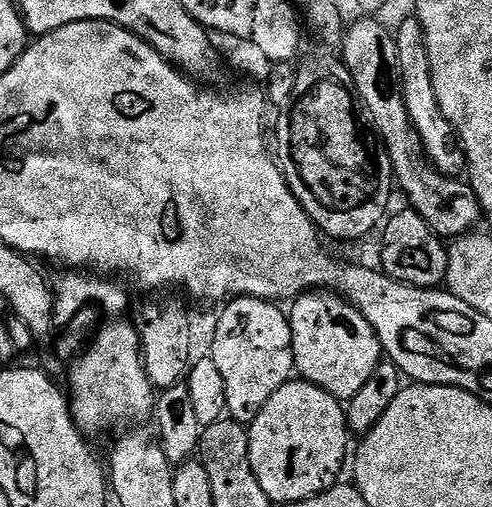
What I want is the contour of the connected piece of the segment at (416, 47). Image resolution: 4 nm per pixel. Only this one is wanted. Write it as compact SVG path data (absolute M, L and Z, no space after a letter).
M409 17L395 31L398 45L398 57L401 62L402 93L405 95L412 125L418 131L425 149L426 157L440 172L448 176L458 176L466 168L464 150L457 138L456 131L439 107L435 97L435 85L431 81L431 61L427 53L425 30L416 17Z

